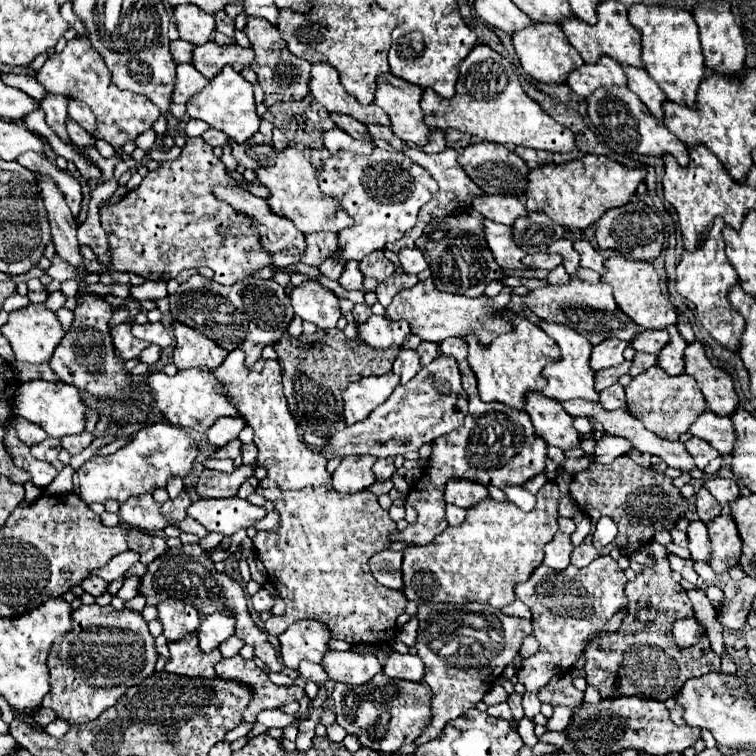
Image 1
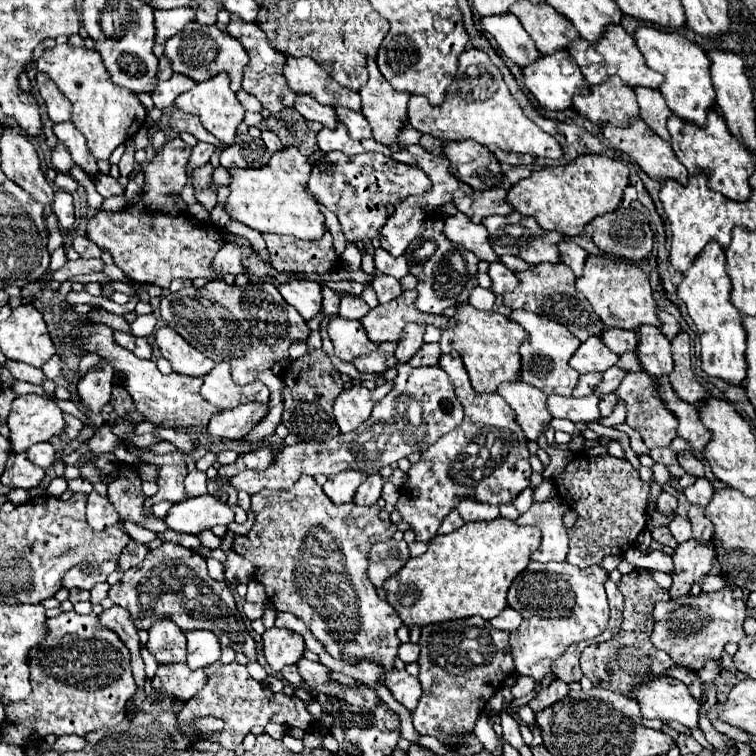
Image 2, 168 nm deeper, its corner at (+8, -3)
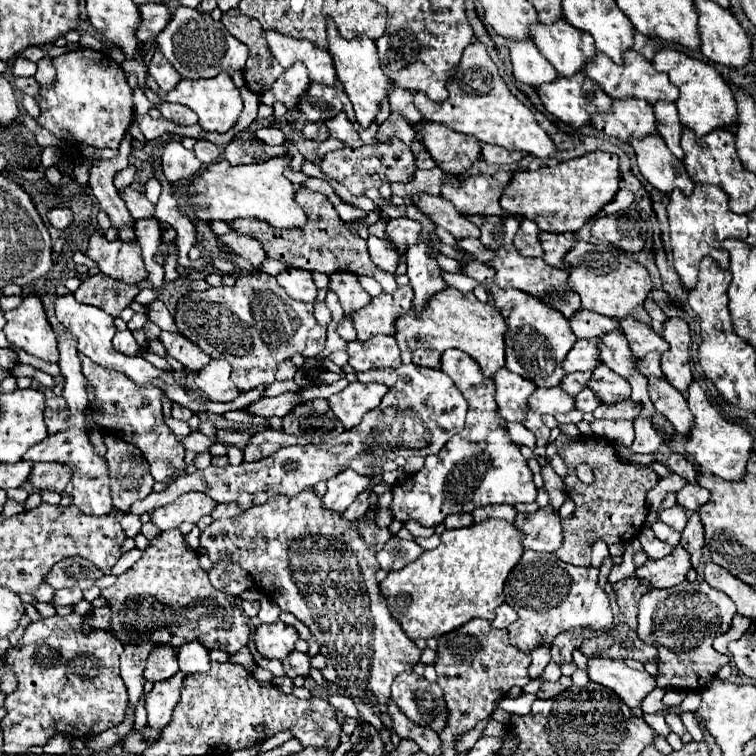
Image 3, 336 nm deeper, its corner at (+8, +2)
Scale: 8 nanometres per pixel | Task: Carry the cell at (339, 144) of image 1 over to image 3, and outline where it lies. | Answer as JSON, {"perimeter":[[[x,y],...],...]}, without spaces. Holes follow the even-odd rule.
{"perimeter":[[[338,114],[336,118],[326,120],[326,128],[328,128],[328,134],[330,134],[332,138],[338,138],[344,146],[350,146],[350,148],[360,148],[360,146],[364,146],[364,142],[360,140],[356,128],[354,128],[352,122],[346,118],[346,114]]]}

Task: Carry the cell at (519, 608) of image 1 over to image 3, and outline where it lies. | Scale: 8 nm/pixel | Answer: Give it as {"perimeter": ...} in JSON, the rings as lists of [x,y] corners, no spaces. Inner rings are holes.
{"perimeter":[[[502,604],[498,606],[496,610],[496,618],[492,620],[492,626],[494,628],[508,628],[512,622],[518,620],[518,614],[508,606],[508,604]]]}

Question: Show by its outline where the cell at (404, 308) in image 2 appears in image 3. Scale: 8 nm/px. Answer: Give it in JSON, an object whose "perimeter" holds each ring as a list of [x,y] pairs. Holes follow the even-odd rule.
{"perimeter":[[[400,286],[394,294],[380,294],[372,298],[368,306],[352,314],[358,340],[368,340],[376,334],[396,334],[396,320],[412,306],[414,290],[410,286]]]}

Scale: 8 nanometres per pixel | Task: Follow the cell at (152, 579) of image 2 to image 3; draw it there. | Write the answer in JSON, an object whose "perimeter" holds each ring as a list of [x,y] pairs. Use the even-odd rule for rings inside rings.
{"perimeter":[[[180,530],[160,532],[154,540],[150,540],[150,546],[144,550],[142,558],[130,570],[126,570],[122,576],[118,576],[114,586],[104,588],[100,594],[108,600],[108,604],[112,608],[112,634],[122,644],[140,644],[144,640],[150,640],[150,642],[166,642],[166,644],[172,644],[174,648],[178,648],[178,646],[198,638],[210,650],[220,648],[224,652],[236,654],[242,646],[248,644],[250,634],[252,634],[246,618],[242,616],[242,610],[240,610],[236,598],[216,590],[210,584],[206,570],[202,570],[198,564],[198,554],[192,548],[188,548],[186,538],[182,536]]]}

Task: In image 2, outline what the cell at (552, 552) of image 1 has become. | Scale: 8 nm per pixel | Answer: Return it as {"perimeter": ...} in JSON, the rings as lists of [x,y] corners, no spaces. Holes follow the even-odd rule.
{"perimeter":[[[554,497],[544,503],[534,503],[530,511],[520,515],[516,523],[534,525],[542,531],[542,543],[532,553],[532,561],[548,563],[548,561],[564,561],[568,553],[568,529],[562,523],[562,515],[566,505],[562,499]]]}

